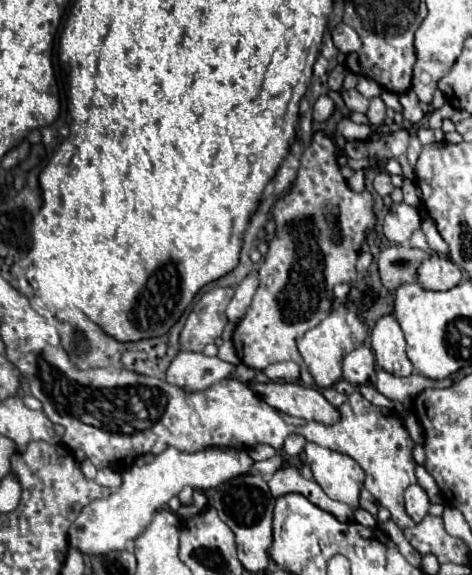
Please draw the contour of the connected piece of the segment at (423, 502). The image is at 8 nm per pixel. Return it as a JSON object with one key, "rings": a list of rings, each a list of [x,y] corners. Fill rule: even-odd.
{"rings":[[[411,485],[407,491],[405,491],[405,511],[407,511],[407,515],[415,521],[415,523],[419,523],[425,515],[427,515],[427,511],[429,511],[429,497],[427,497],[427,493],[419,487],[419,485]]]}

